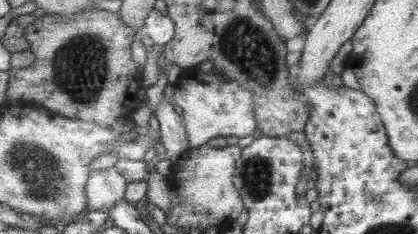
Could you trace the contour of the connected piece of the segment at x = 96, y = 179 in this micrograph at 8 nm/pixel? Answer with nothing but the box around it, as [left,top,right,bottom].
[88,166,128,214]

